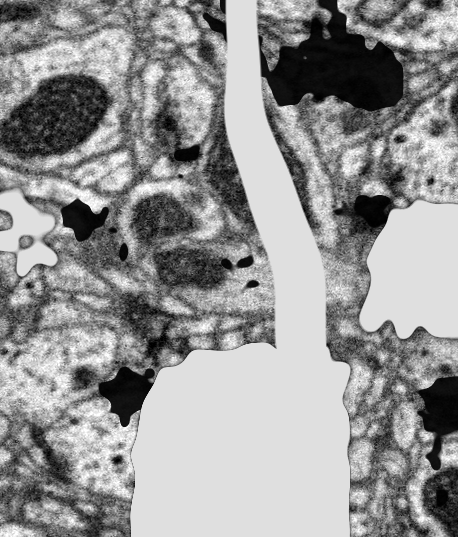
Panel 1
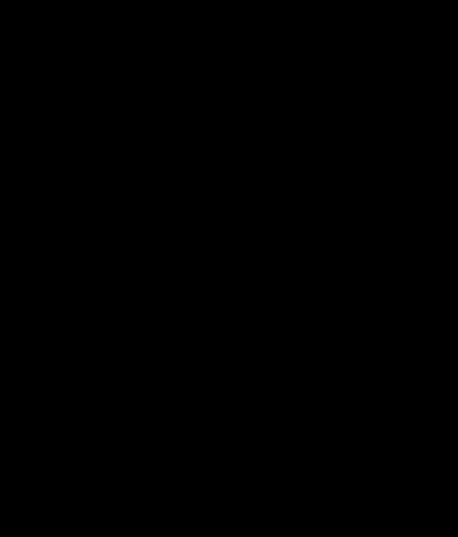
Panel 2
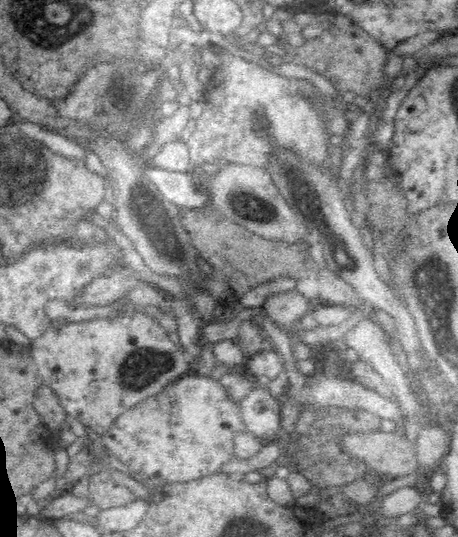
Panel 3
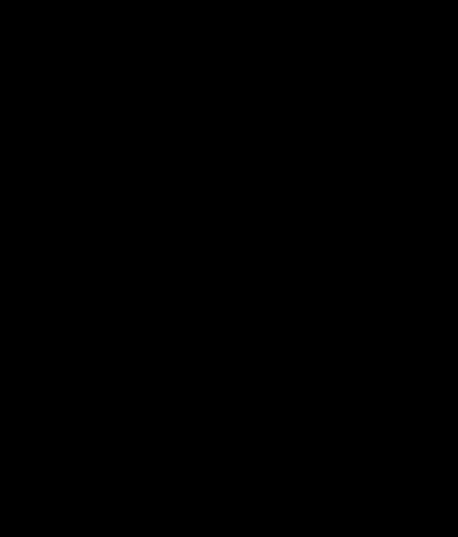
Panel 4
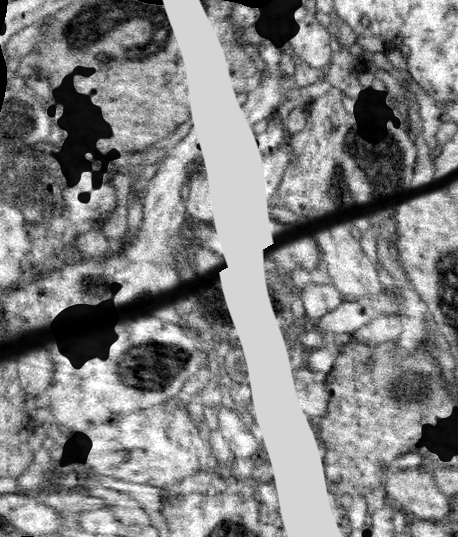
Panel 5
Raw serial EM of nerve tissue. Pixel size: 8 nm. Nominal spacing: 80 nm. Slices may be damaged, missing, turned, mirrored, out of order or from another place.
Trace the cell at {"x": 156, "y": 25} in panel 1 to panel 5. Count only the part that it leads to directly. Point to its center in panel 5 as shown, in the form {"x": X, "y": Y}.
{"x": 310, "y": 42}

